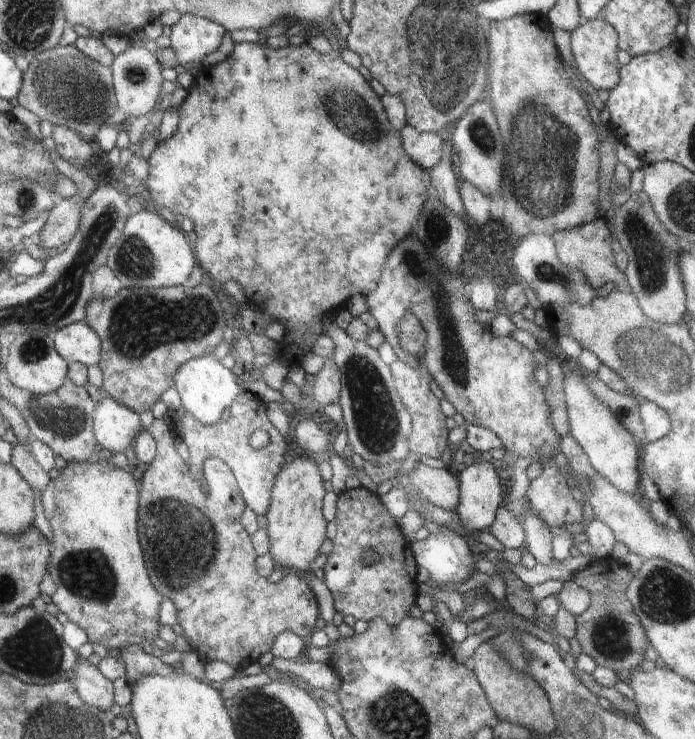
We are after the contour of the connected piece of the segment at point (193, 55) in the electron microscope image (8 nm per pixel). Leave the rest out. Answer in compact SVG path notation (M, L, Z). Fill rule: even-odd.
M186 13L174 25L171 26L170 48L176 51L179 58L180 70L194 66L200 60L218 50L220 40L226 32L220 23L192 13Z

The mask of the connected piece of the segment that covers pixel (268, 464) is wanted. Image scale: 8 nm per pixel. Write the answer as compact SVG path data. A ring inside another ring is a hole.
M244 395L238 397L231 408L226 420L222 418L216 426L202 426L198 420L194 420L190 413L181 409L178 412L177 421L173 423L173 428L177 428L177 434L188 446L190 452L188 469L194 474L194 478L201 483L203 490L207 490L207 488L205 487L203 470L201 470L202 462L208 456L216 456L227 463L235 473L247 507L257 515L266 514L271 506L271 494L274 492L276 477L287 465L286 452L291 452L290 444L284 442L280 432L274 428L266 416L266 403L262 399ZM256 430L264 430L270 436L270 443L263 449L254 449L248 443L250 435Z

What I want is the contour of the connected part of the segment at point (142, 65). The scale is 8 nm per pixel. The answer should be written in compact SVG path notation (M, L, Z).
M138 43L125 47L119 55L114 57L110 66L112 82L115 91L115 99L128 118L137 121L148 117L148 112L154 108L158 96L160 96L160 86L162 86L162 76L160 76L160 65L157 56L152 56L144 44Z

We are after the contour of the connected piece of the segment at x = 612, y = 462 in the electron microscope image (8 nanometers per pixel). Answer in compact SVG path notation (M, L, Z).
M575 364L564 365L565 377L563 389L565 392L565 403L569 414L570 435L588 455L590 464L599 472L602 480L606 480L623 490L626 494L634 497L638 494L640 486L640 452L636 446L636 440L632 433L620 424L619 420L595 397L590 387L582 382L582 374L576 370Z

